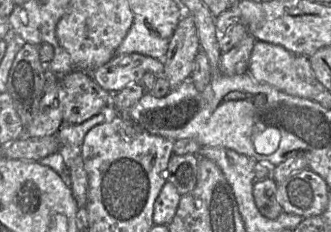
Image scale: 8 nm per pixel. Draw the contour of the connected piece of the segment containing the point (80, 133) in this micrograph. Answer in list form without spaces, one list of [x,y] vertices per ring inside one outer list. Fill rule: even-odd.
[[[108,107],[104,112],[101,112],[86,122],[79,125],[63,124],[60,130],[55,135],[60,143],[59,153],[64,157],[65,166],[66,160],[70,161],[75,156],[80,155],[80,148],[83,144],[86,134],[95,126],[107,121],[111,114],[119,114],[114,107]]]

